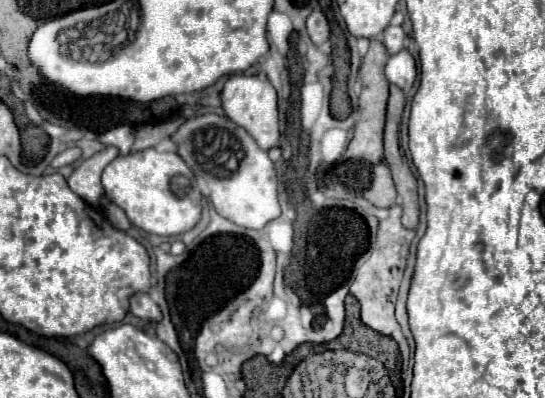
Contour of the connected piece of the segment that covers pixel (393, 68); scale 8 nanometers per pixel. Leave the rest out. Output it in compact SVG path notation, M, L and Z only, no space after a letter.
M401 50L393 56L389 56L387 66L385 66L385 76L391 84L399 86L401 90L409 90L417 78L417 68L415 60L407 50Z

